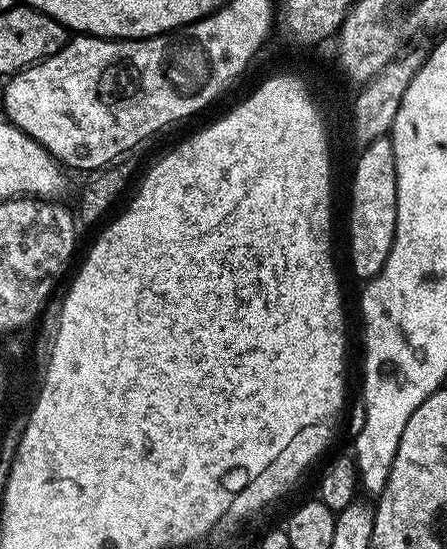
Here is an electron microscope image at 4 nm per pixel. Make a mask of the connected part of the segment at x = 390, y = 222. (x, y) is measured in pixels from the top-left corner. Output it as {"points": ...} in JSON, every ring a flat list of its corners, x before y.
{"points":[[379,137,359,150,356,174,352,177,352,206,348,209,348,257,356,277,371,279,382,271,386,255,394,243,396,230,396,160,394,147,388,137]]}

